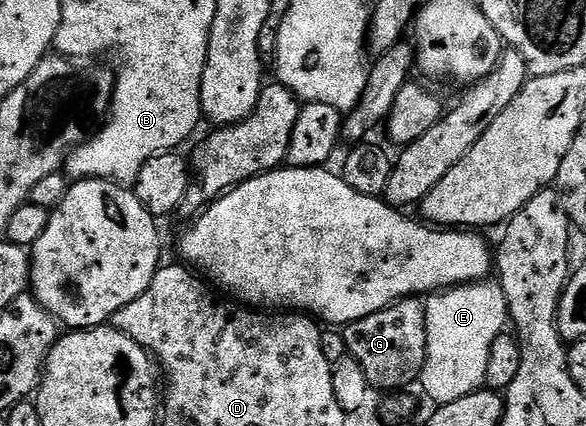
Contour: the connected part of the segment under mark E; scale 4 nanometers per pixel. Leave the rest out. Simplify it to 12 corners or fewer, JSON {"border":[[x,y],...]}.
{"border":[[499,281],[433,293],[418,382],[445,406],[484,386],[510,322]]}

